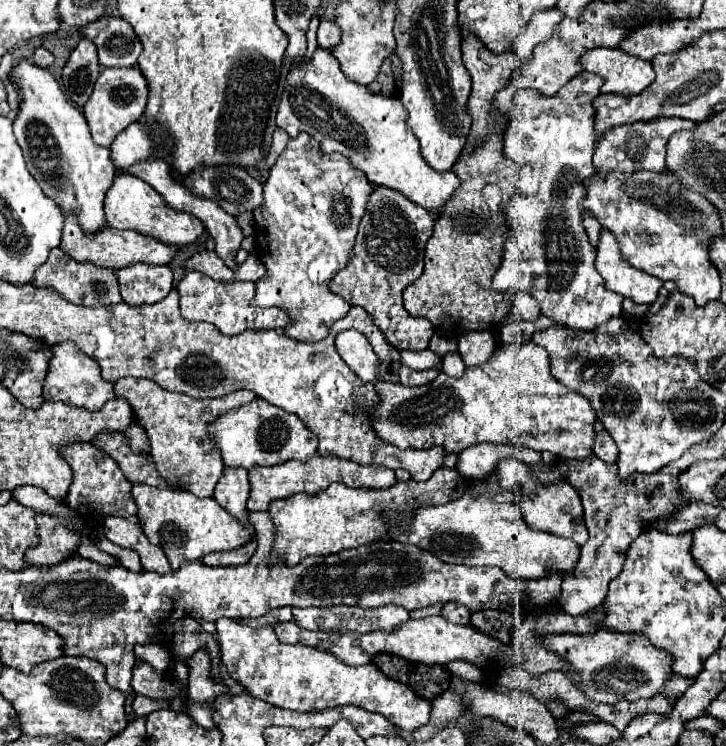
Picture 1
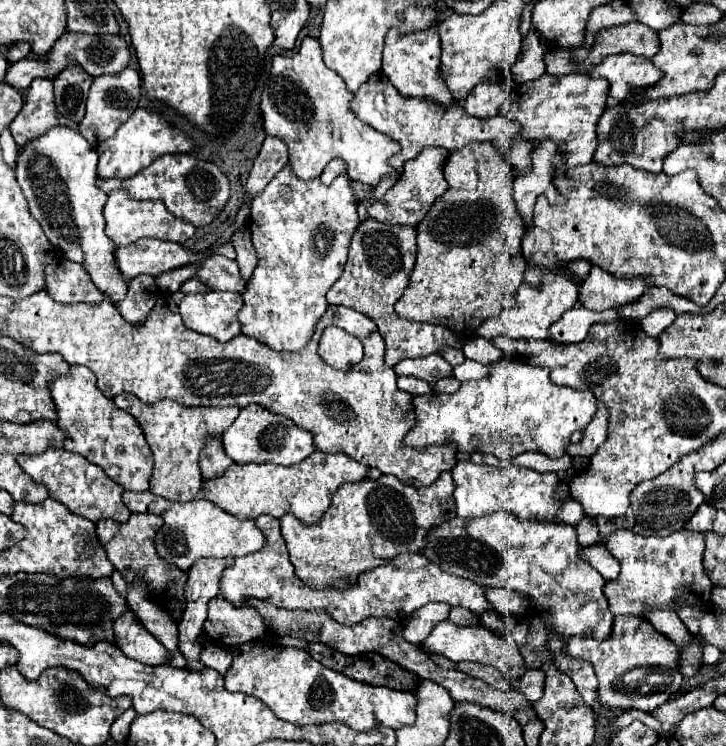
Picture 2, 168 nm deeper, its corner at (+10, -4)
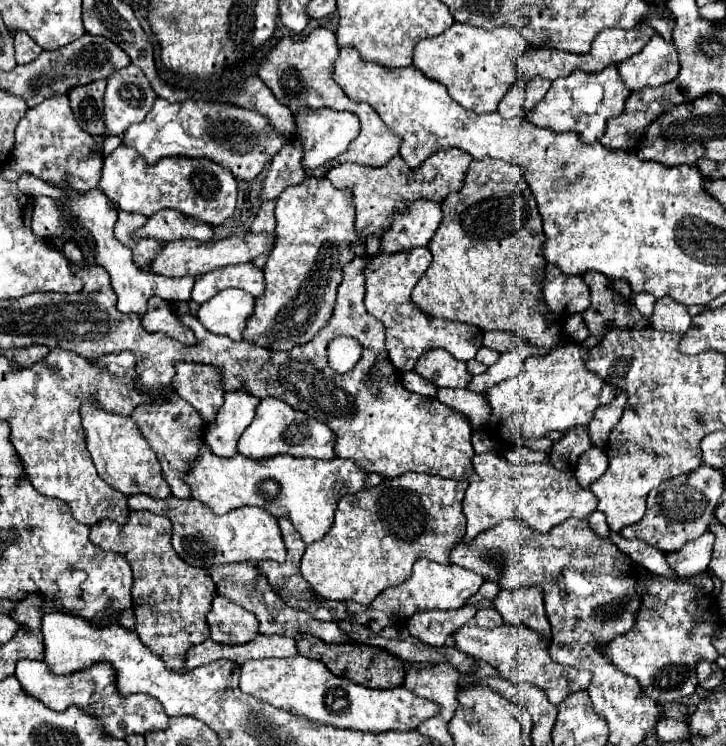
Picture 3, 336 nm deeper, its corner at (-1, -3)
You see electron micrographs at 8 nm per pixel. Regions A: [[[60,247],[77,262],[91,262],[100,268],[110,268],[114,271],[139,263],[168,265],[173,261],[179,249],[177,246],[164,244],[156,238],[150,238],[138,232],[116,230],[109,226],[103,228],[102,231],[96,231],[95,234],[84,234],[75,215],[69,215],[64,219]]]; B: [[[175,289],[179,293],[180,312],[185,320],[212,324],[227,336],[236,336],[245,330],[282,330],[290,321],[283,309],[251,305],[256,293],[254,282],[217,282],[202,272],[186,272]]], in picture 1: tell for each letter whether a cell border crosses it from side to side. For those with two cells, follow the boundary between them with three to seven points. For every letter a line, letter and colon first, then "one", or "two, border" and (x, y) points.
A: one
B: one

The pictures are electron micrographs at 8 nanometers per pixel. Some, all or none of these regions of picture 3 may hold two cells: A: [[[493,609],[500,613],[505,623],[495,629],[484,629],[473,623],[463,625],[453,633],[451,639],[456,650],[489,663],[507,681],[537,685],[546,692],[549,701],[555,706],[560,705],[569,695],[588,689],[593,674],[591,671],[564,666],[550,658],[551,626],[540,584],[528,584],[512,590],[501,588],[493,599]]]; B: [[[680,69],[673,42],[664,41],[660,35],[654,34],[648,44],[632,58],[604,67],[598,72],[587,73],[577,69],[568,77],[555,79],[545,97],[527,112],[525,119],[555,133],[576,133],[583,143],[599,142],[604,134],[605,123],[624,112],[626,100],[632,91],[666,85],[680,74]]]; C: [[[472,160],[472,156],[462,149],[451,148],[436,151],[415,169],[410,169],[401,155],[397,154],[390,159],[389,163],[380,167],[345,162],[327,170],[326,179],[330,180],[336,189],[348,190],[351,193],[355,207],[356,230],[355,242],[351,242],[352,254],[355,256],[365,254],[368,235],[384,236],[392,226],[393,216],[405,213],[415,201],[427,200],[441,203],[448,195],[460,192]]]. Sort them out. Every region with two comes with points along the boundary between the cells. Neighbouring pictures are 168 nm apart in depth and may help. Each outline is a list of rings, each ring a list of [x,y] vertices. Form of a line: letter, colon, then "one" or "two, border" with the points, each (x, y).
A: two, border (505, 622), (530, 625), (549, 638)
B: two, border (616, 64), (615, 66), (621, 80), (631, 91)
C: one

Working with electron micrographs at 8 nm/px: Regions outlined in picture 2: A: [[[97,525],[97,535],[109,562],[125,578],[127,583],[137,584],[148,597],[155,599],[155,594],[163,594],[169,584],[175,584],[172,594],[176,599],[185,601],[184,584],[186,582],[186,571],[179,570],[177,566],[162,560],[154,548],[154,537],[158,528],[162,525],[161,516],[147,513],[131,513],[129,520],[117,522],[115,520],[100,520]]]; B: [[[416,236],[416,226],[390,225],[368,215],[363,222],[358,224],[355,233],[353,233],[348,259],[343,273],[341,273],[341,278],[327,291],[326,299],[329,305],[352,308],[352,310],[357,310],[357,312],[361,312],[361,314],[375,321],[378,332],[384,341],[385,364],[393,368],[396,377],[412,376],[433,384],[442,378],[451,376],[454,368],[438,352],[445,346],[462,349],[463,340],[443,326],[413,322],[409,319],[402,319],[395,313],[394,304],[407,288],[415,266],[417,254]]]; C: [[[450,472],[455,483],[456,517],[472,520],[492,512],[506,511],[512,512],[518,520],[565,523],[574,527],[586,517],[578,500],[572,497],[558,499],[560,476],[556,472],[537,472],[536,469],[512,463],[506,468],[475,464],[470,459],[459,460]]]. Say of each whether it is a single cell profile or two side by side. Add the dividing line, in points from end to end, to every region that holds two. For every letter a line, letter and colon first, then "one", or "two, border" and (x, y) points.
A: one
B: two, border (437, 353), (428, 353), (418, 357), (406, 357), (400, 359), (392, 367)
C: one

